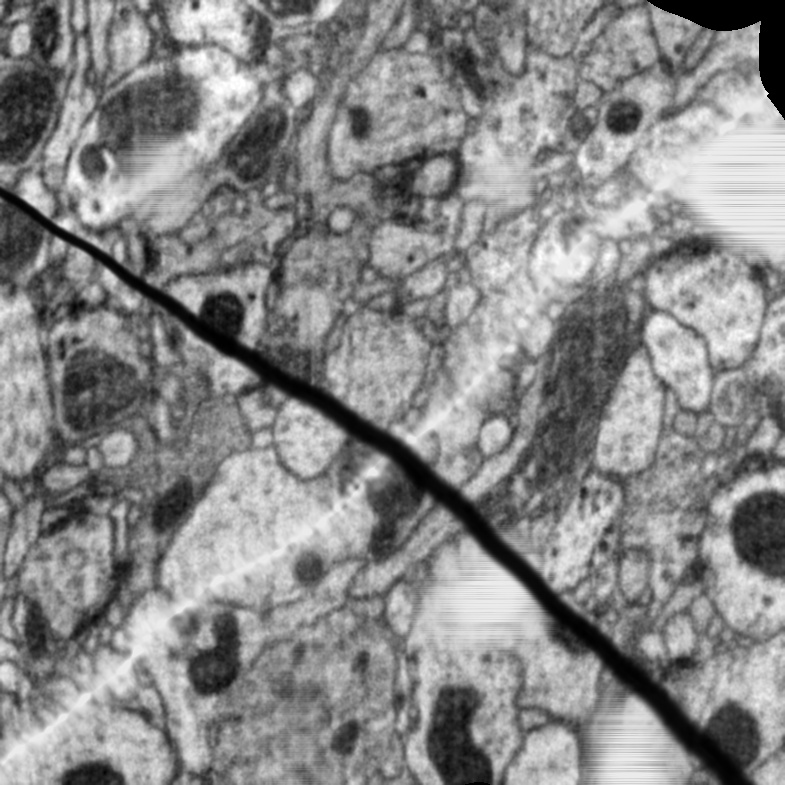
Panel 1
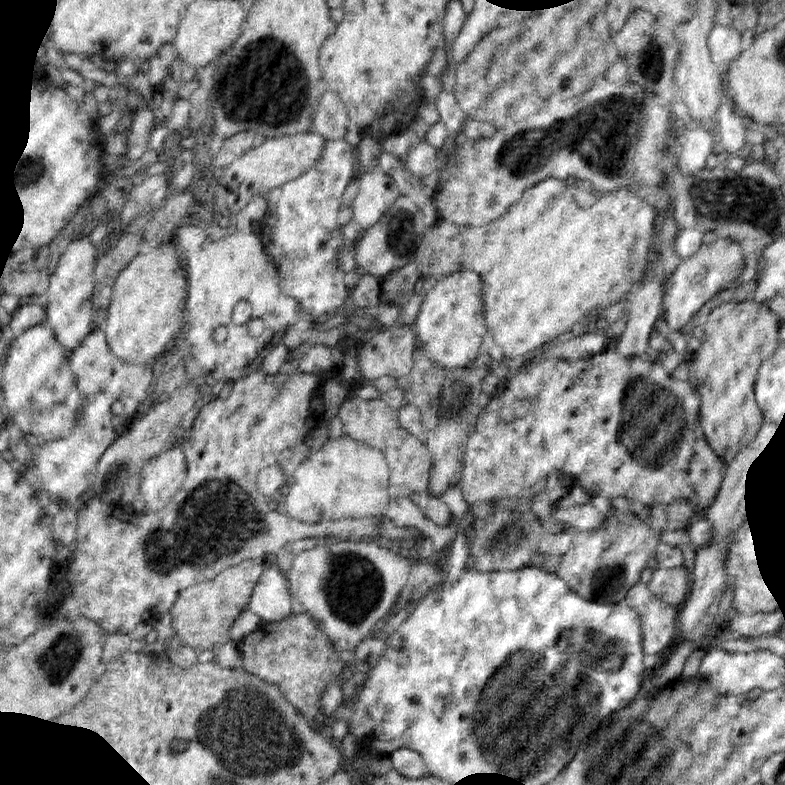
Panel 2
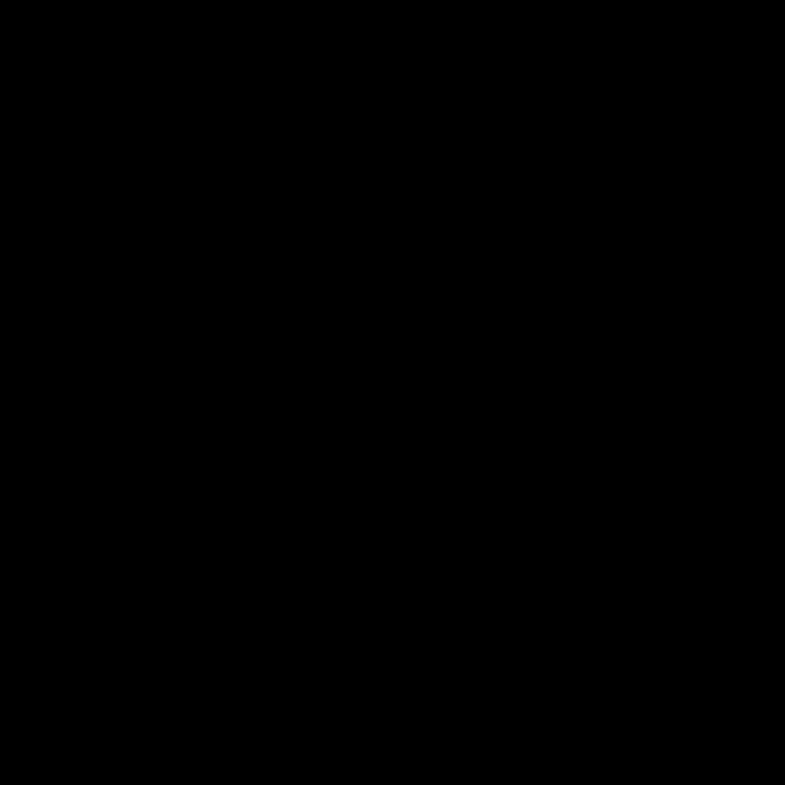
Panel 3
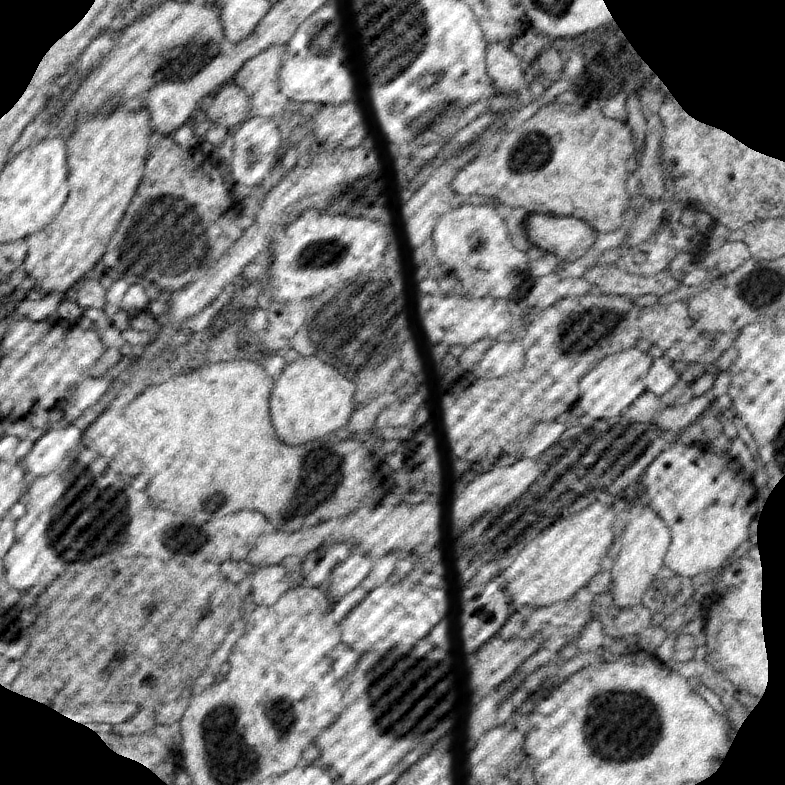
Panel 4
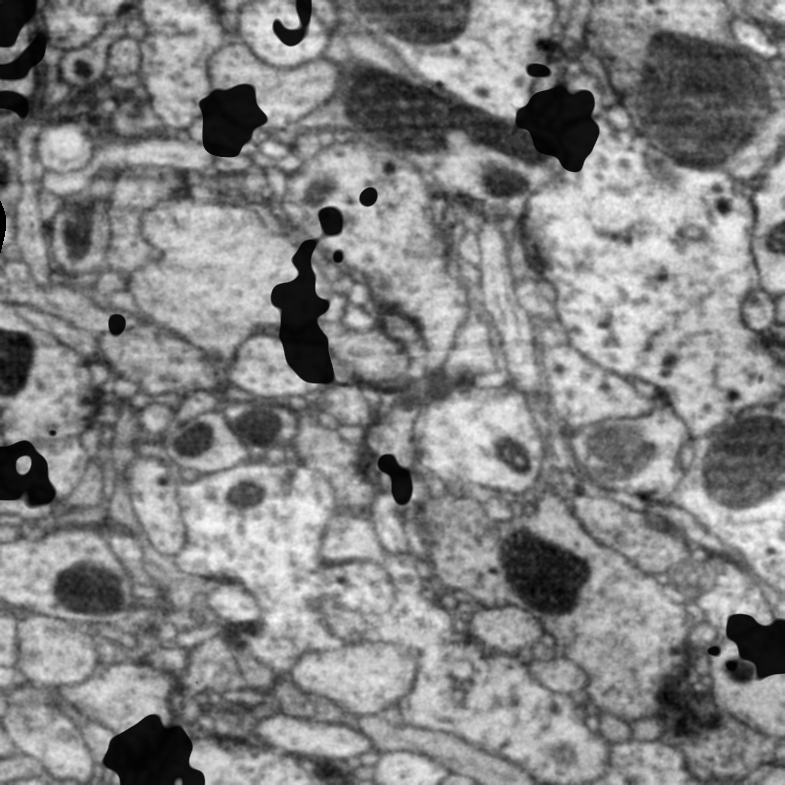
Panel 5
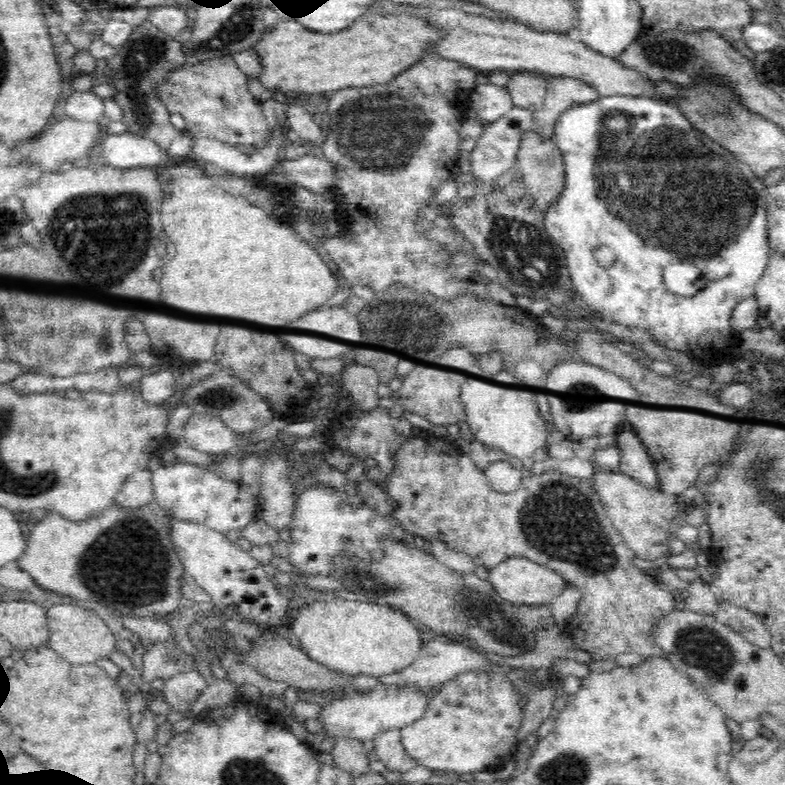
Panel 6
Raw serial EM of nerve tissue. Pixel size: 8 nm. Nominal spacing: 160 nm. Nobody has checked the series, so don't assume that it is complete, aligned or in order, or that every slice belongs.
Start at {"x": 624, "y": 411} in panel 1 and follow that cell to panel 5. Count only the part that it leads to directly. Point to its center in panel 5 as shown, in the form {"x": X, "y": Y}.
{"x": 365, "y": 677}

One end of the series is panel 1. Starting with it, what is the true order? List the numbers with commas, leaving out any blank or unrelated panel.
1, 4, 6, 2, 5

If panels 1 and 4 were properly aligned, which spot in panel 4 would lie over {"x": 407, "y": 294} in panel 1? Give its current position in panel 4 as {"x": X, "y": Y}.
{"x": 457, "y": 317}

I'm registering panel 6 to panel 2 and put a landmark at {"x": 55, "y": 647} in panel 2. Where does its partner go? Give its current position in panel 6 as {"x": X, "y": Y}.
{"x": 707, "y": 668}

